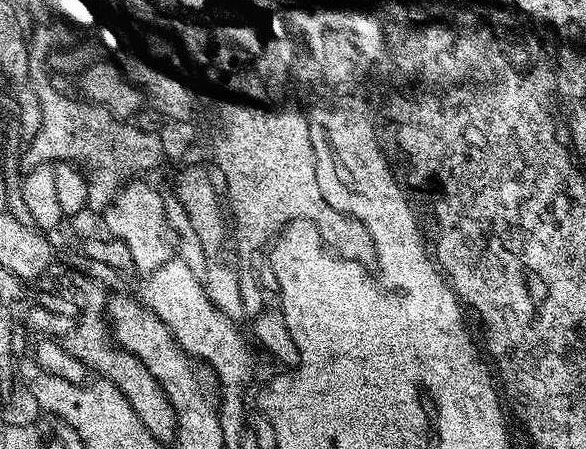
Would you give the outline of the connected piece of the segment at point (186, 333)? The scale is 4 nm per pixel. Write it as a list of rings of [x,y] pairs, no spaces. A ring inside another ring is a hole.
[[[180,257],[175,263],[155,267],[147,275],[150,276],[147,277],[146,284],[142,287],[140,302],[145,307],[149,307],[152,313],[156,313],[156,317],[160,317],[160,321],[164,321],[164,325],[168,325],[168,329],[174,335],[174,338],[178,340],[187,356],[195,357],[194,355],[199,355],[208,366],[214,367],[215,372],[228,371],[236,373],[237,379],[243,385],[249,384],[249,379],[254,375],[254,355],[250,352],[245,337],[238,332],[239,324],[230,320],[212,302],[207,291],[207,284],[202,279],[201,281],[198,280],[197,273],[186,264],[186,259]]]

